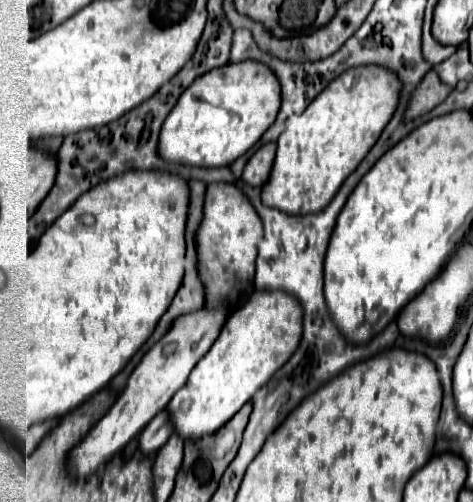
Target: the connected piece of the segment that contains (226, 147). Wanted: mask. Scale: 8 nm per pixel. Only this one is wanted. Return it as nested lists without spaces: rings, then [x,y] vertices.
[[[257,60],[231,62],[199,76],[179,98],[159,136],[159,154],[169,162],[191,166],[229,166],[243,156],[275,122],[281,84],[269,66]]]

